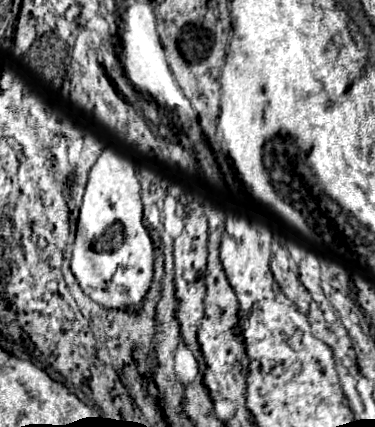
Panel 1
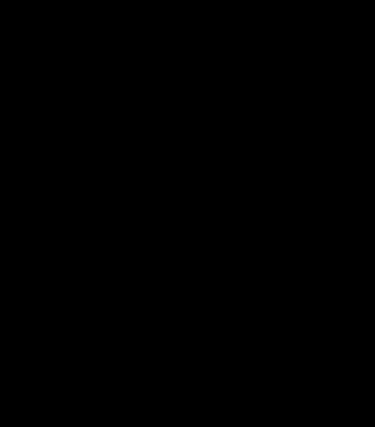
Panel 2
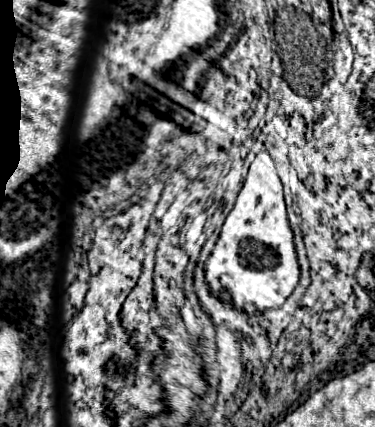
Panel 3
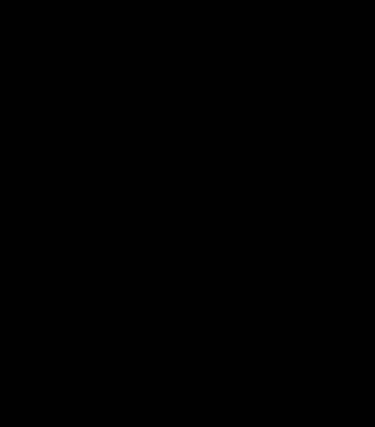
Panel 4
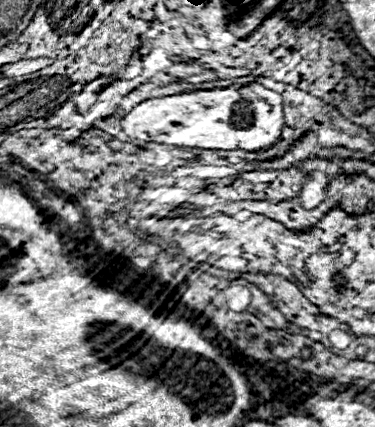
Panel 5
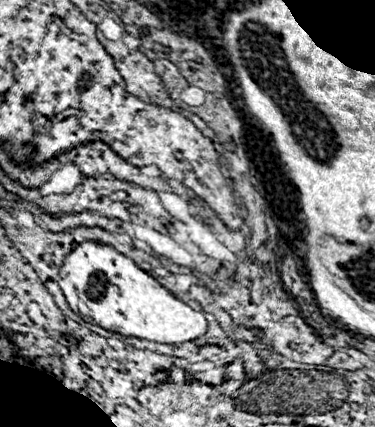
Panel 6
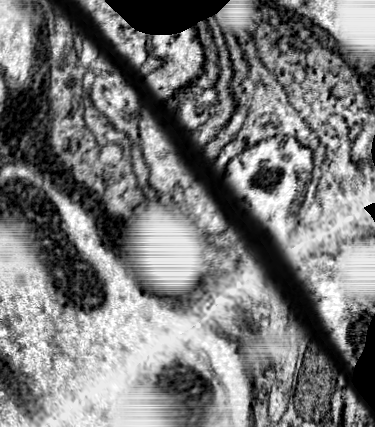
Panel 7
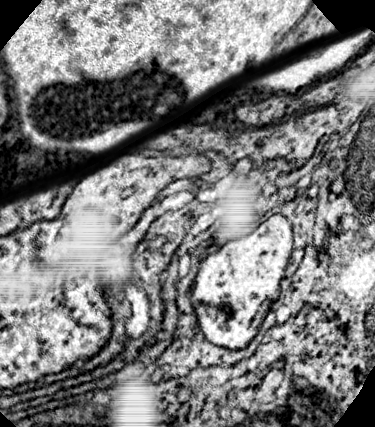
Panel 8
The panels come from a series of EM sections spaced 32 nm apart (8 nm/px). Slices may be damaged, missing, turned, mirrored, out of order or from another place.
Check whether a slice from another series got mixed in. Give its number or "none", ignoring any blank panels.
none

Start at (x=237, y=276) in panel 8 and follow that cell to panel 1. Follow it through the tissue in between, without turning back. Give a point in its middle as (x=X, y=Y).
(x=109, y=257)

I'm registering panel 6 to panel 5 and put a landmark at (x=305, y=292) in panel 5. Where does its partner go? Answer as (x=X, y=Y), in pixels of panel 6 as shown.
(x=121, y=81)

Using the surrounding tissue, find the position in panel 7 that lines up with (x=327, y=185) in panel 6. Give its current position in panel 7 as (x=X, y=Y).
(x=123, y=314)

